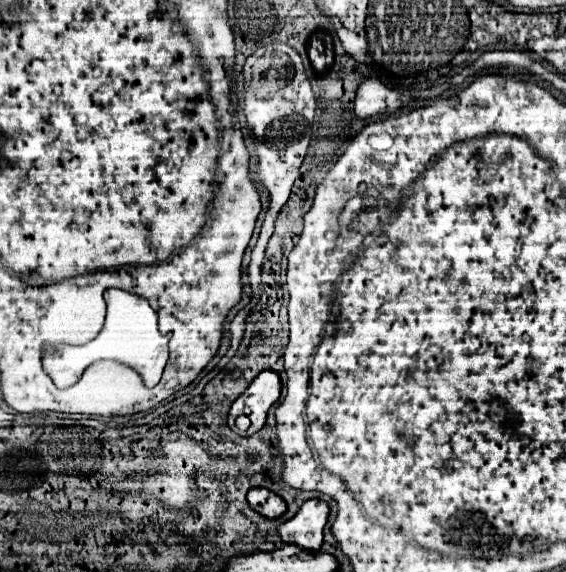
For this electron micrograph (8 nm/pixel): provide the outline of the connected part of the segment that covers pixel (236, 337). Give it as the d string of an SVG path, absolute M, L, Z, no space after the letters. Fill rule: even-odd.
M242 310L242 312L238 312L236 314L236 318L232 320L232 324L230 324L230 334L232 334L232 346L230 346L230 350L236 350L238 348L238 344L240 344L240 340L242 340L242 332L244 332L244 314L246 314L246 310Z

